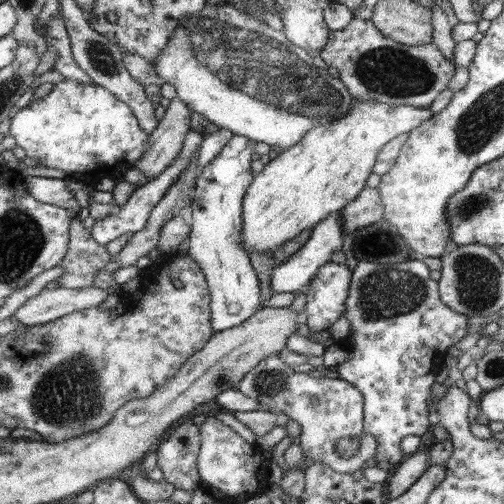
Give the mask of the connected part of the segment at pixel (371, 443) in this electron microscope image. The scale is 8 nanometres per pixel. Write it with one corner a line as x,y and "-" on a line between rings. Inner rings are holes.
279,355
262,359
244,378
237,383
238,390
262,403
262,410
272,413
284,413
289,419
300,424
300,443
309,462
320,461
330,465
336,472
354,472
364,468
365,462
378,450
375,436
364,433
366,410
364,394
355,385
340,377
329,374
324,377
312,377
308,373
297,373
284,363
-
361,437
360,449
350,457
342,457
336,452
336,442
340,438

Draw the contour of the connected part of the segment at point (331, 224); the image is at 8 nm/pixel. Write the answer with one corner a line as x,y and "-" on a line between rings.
340,211
330,213
328,217
316,224
310,231
312,236
300,250
296,251
284,262
280,262
277,266
273,267
270,285
274,293
302,292
309,285
309,282
312,281
312,278
316,276
318,269
330,262
332,253
336,252
336,250
341,250
345,234
344,229
342,229

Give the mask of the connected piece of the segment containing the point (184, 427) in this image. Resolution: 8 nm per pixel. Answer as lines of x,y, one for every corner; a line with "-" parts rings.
186,417
176,429
172,429
172,432
168,433
166,440
162,441
162,444
156,448
157,466
162,470
164,479
176,489
193,492
202,487
198,471
201,442
202,435
199,432
199,426
194,423
192,418

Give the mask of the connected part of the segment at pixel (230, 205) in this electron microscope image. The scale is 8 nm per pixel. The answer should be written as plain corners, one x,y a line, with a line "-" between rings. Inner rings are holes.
232,135
220,156
210,165
204,166
197,176
194,198
188,210
190,237
186,240
186,249
192,260
196,260
203,269
210,286
211,322
214,332
246,322
262,307
260,281
242,241
243,199
255,178
251,167
253,152
255,146
252,140
246,136
-
232,304
240,306
240,311
236,314
228,310
228,306

